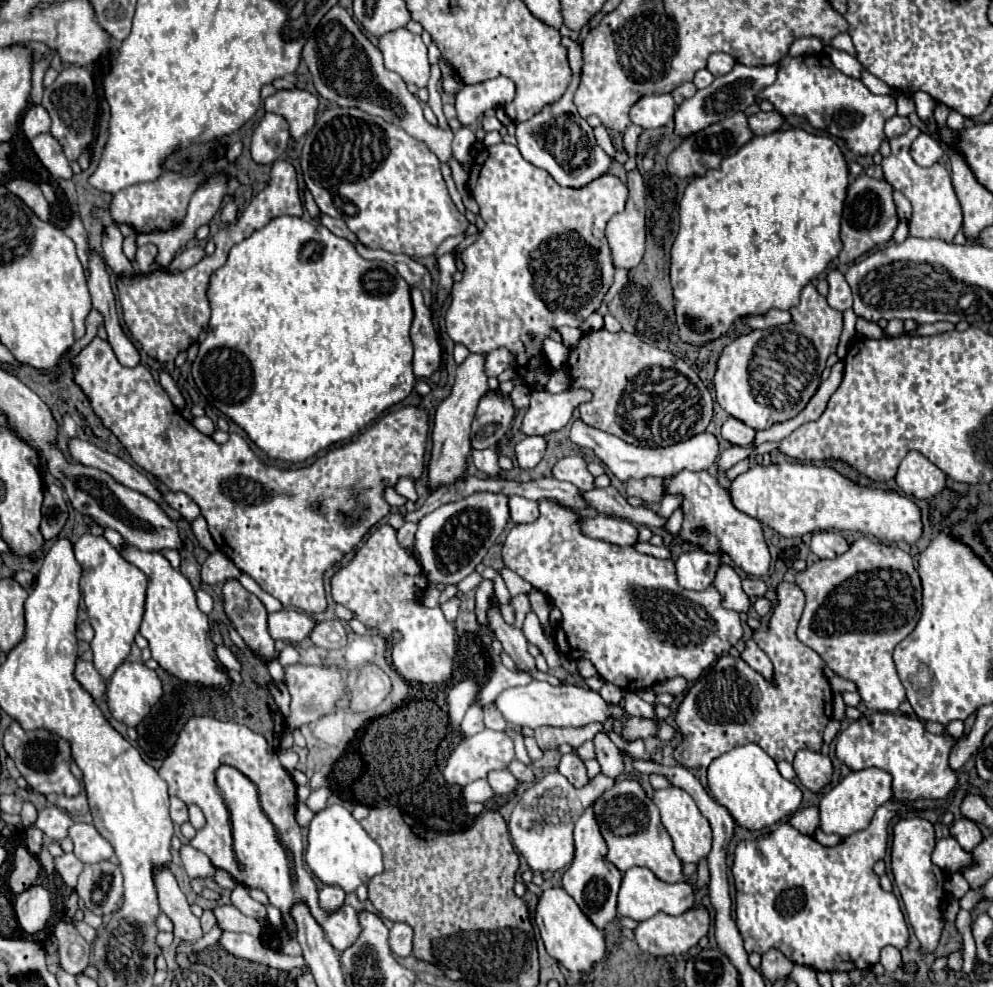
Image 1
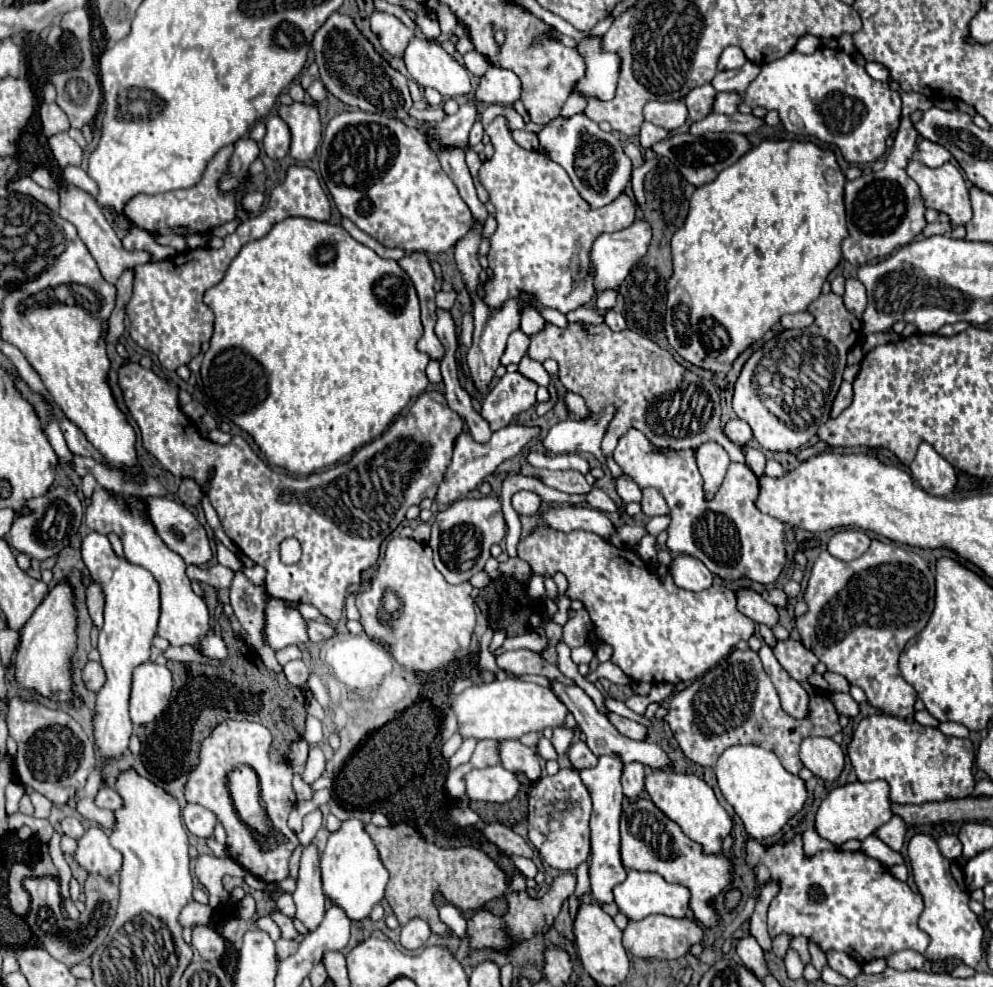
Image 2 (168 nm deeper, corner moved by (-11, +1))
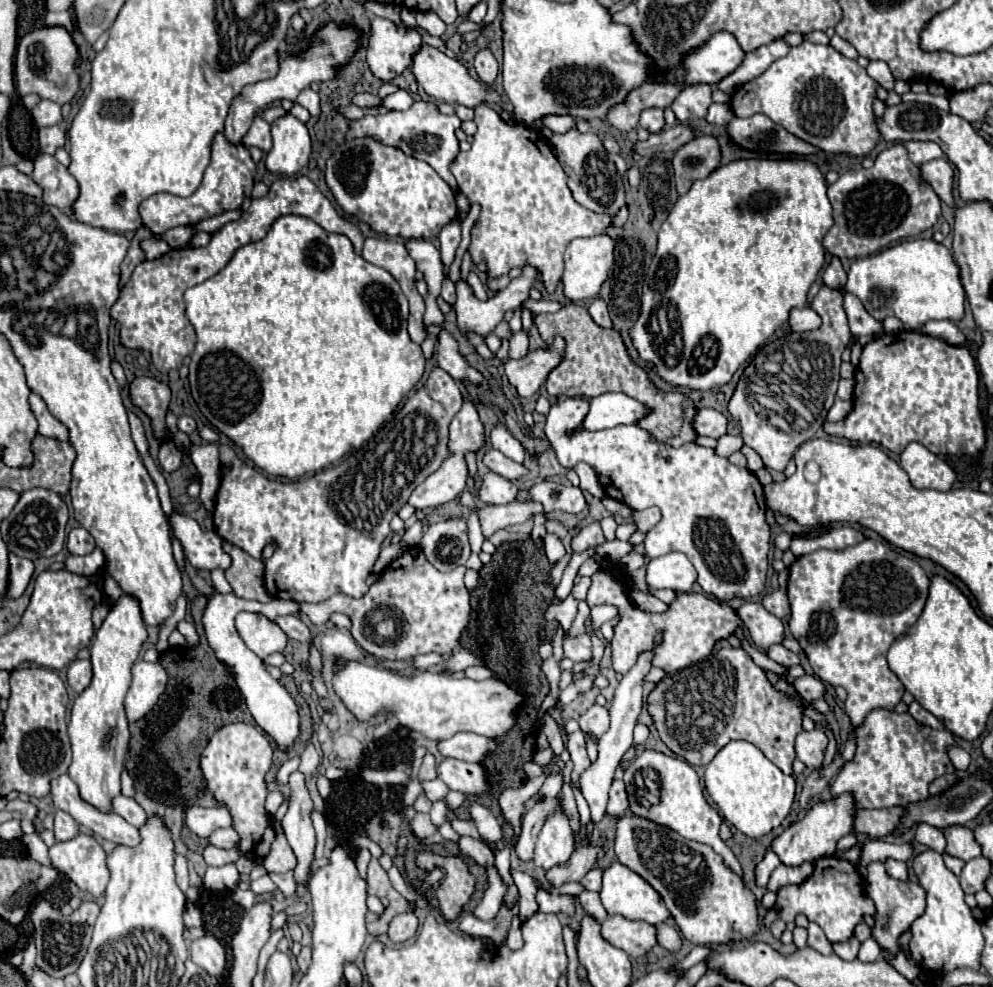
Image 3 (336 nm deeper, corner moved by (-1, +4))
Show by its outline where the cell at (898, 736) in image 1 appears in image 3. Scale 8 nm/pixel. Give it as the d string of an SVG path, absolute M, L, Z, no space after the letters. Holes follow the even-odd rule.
M874 710L866 716L864 724L856 730L856 756L854 760L846 762L836 776L834 784L830 784L832 798L838 798L842 794L852 794L854 808L866 810L866 808L890 808L890 806L906 806L908 802L918 802L928 796L928 784L948 772L954 772L954 766L946 754L946 748L956 744L954 734L946 730L934 730L928 726L918 724L910 714L896 714L892 710Z

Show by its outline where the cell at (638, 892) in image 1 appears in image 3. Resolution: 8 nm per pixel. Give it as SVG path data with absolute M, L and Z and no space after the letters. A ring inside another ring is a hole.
M612 862L604 870L600 900L608 914L620 914L628 920L644 920L644 922L656 926L670 918L670 912L666 912L666 906L662 904L662 898L658 896L658 892L654 892L654 888L650 888L650 884L646 884L646 880L642 880L642 876L638 876L636 872L632 872L630 868L626 868L620 862Z

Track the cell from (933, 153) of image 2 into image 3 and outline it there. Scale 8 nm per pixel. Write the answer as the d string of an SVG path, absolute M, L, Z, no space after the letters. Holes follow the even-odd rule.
M906 142L904 146L908 150L908 158L918 166L944 156L942 148L936 142Z

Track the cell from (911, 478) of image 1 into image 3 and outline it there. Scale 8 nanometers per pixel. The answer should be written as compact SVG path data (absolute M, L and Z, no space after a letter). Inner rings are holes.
M918 442L906 446L900 464L906 470L912 486L918 490L950 490L956 480L956 472L942 458Z

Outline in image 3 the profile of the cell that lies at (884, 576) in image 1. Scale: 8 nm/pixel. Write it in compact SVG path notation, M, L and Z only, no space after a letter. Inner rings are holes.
M864 540L856 546L844 548L844 550L816 550L804 556L798 556L788 574L788 600L790 600L790 622L788 628L792 636L800 642L802 650L806 652L814 674L832 686L842 686L848 692L848 698L844 702L844 712L850 718L850 732L848 742L838 758L838 764L846 764L854 758L856 752L856 740L854 730L864 724L864 718L876 710L892 710L904 694L904 684L898 680L898 676L890 670L886 652L890 644L918 620L922 614L922 608L928 598L928 586L930 578L926 572L918 566L916 560L902 556L894 548L886 546L886 542L876 540Z

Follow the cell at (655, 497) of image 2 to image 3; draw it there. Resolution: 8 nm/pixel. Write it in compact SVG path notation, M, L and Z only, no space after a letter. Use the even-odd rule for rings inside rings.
M646 508L642 512L632 512L632 520L636 524L636 530L646 534L648 530L652 530L658 524L660 512L658 512L658 508Z

